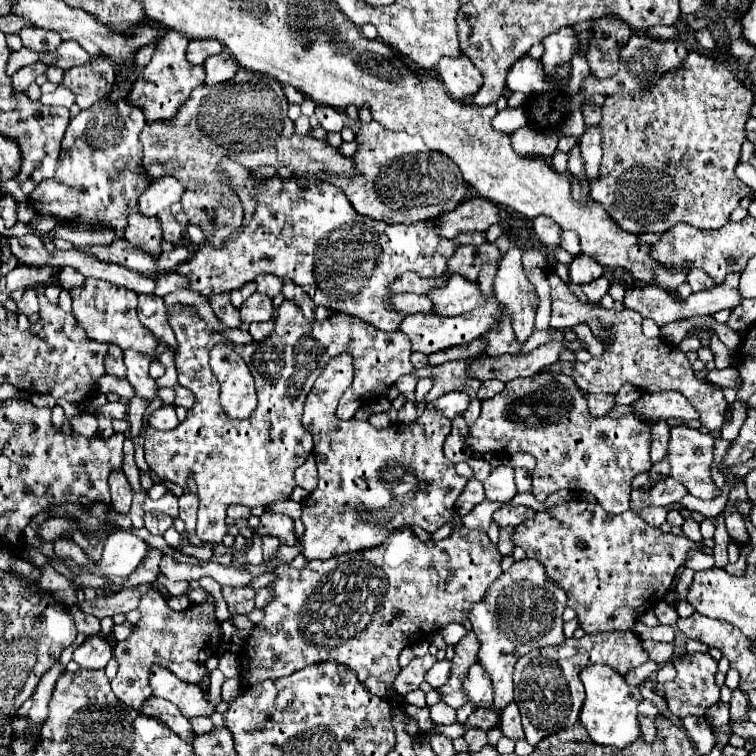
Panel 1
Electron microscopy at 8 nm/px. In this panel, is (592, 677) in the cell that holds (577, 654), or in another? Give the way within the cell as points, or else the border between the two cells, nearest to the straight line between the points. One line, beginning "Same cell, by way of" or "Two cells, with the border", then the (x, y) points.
Two cells, with the border (578, 722), (586, 697), (584, 685), (580, 678), (581, 671), (588, 666), (601, 664), (611, 667), (611, 669), (624, 676)

